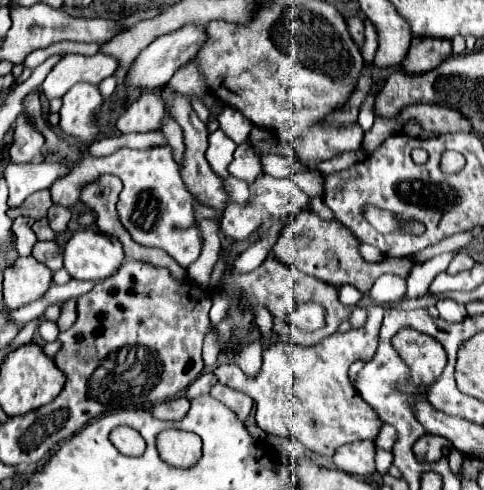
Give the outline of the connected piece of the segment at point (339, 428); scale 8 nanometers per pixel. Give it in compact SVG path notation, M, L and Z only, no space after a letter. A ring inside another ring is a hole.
M367 306L367 322L359 330L345 334L335 332L315 346L275 342L263 352L263 382L247 382L245 374L235 364L225 364L215 370L221 384L249 394L257 402L257 426L267 436L283 436L301 442L307 450L333 456L343 444L357 440L375 440L381 424L375 410L363 404L363 398L349 384L347 370L355 360L371 360L377 348L383 306Z

